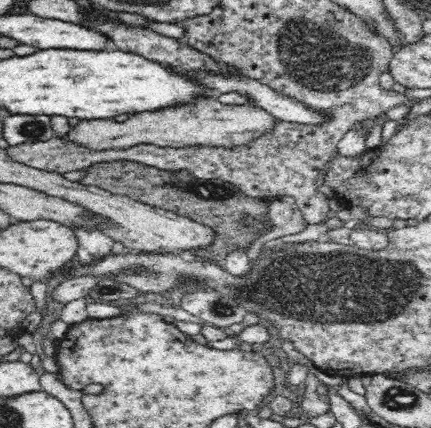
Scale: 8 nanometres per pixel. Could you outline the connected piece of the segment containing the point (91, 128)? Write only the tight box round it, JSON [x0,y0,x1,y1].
[63,97,280,151]

